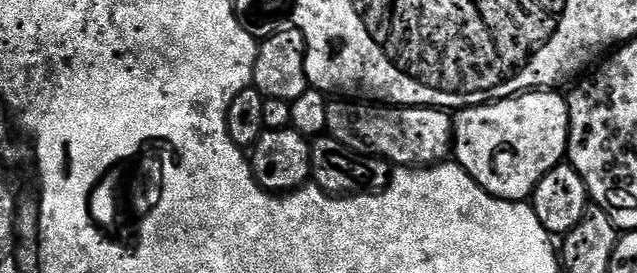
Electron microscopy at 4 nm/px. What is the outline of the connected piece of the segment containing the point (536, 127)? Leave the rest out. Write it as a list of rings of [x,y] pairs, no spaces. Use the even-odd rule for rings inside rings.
[[[552,88],[530,90],[515,94],[512,98],[499,98],[486,106],[466,106],[455,111],[452,120],[454,160],[472,177],[483,190],[494,197],[511,202],[528,202],[534,188],[550,168],[561,165],[568,153],[568,99]]]

